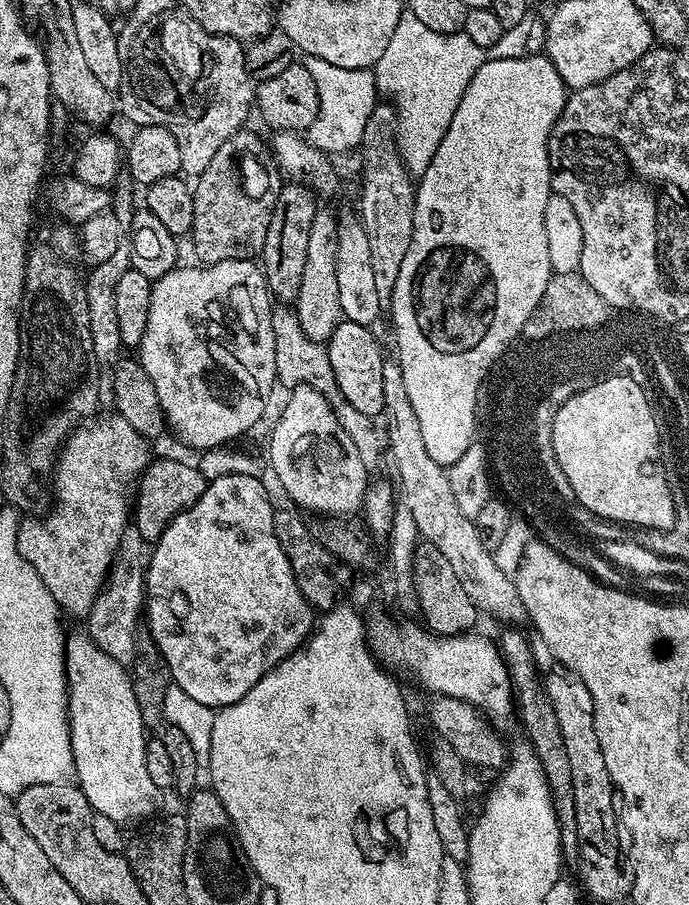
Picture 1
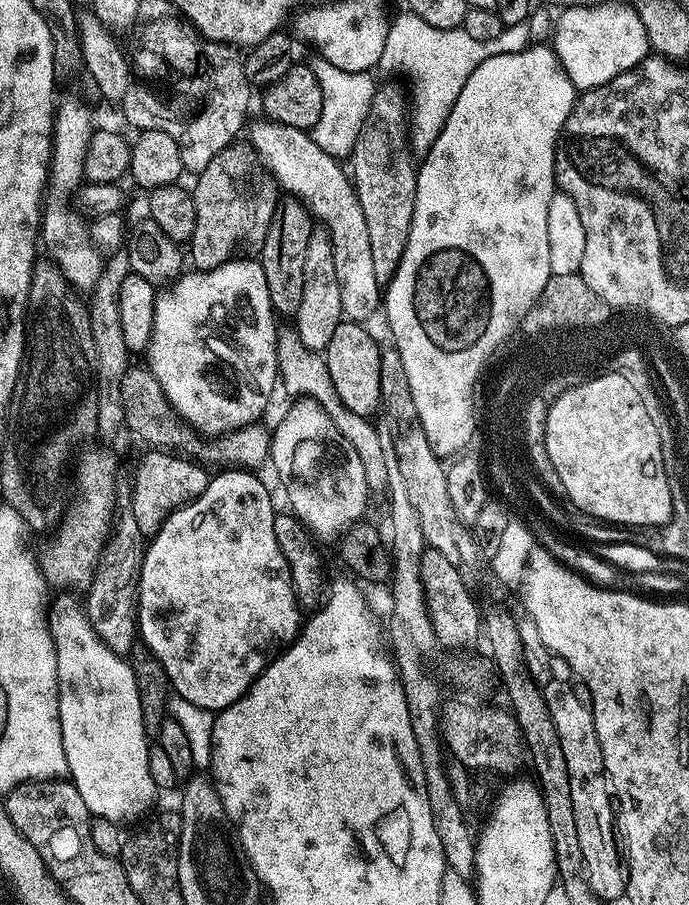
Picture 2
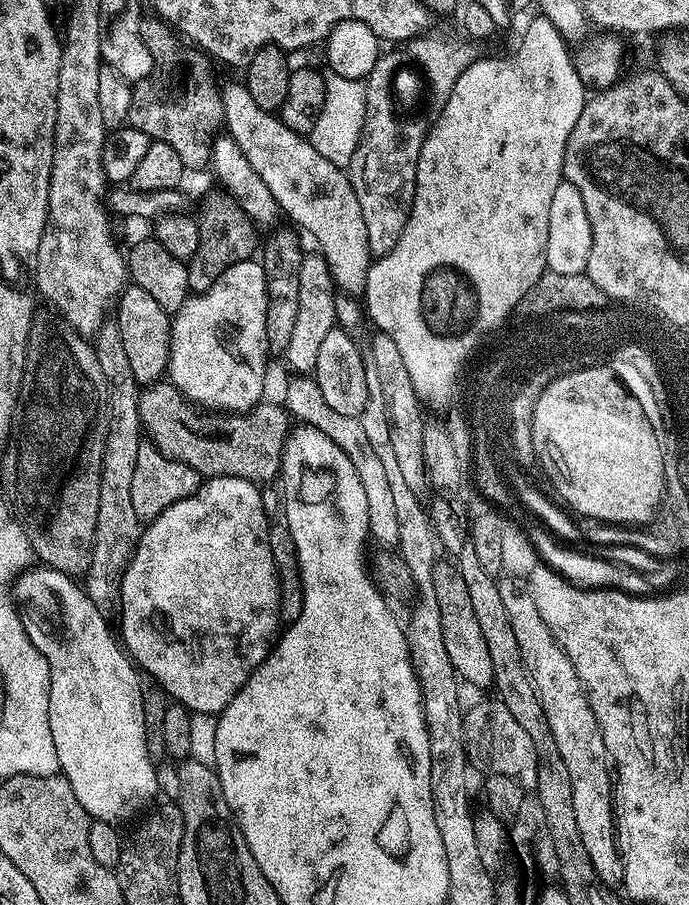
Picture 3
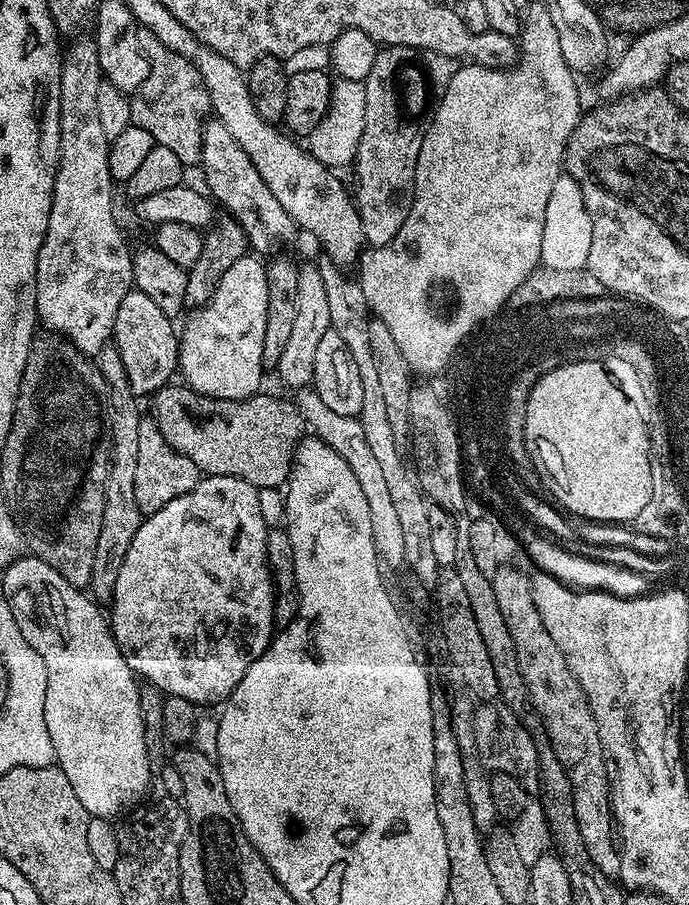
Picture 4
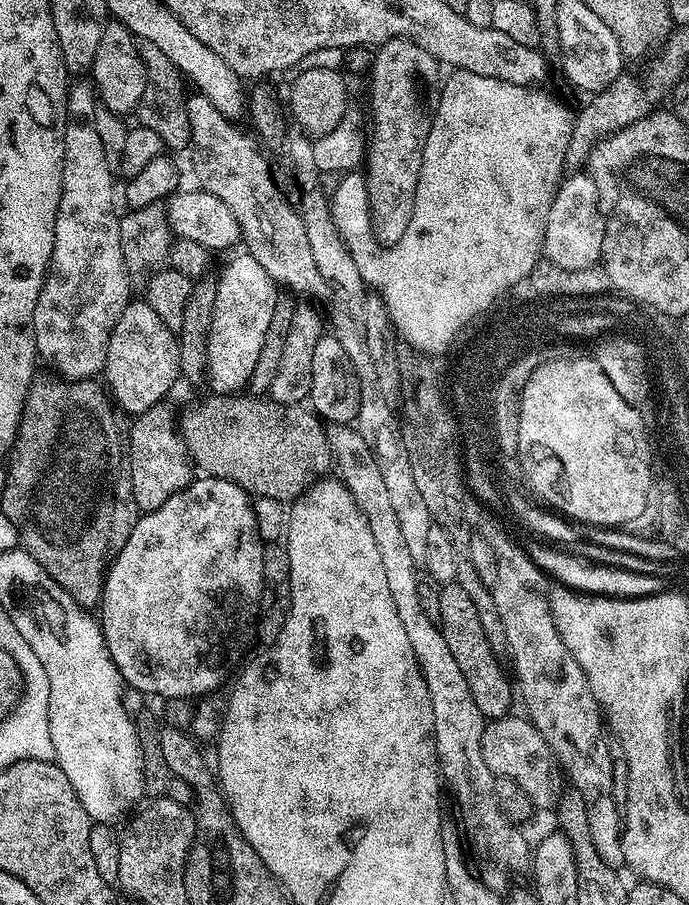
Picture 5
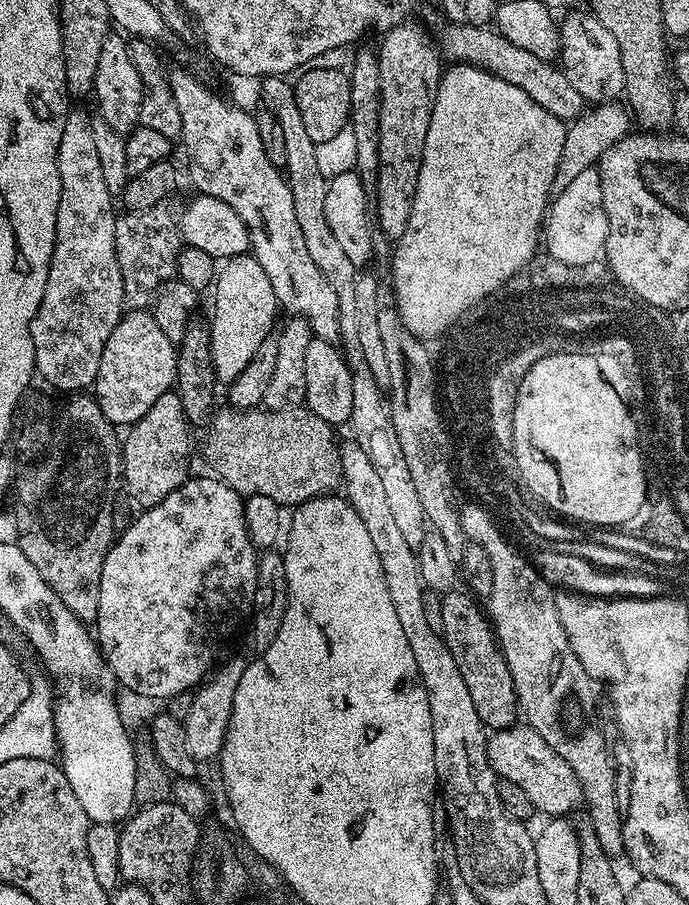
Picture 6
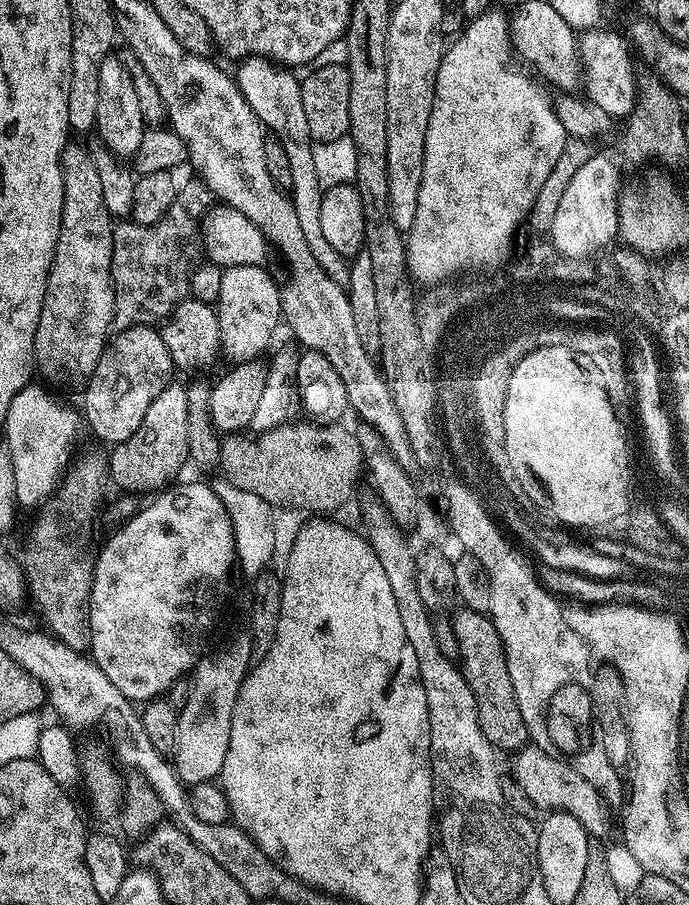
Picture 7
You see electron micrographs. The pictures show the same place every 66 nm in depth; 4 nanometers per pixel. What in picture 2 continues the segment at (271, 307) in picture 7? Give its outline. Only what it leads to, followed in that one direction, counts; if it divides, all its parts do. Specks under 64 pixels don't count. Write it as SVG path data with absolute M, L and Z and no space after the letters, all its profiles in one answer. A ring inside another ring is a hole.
M259 259L231 260L209 272L189 271L187 274L181 275L168 291L170 291L169 294L161 293L156 298L155 324L152 341L146 354L146 359L148 359L146 364L154 374L154 378L158 378L158 386L162 386L166 398L172 403L176 413L201 434L219 434L257 423L261 419L260 415L268 408L272 387L277 387L278 384L276 366L276 337L278 335L276 323L278 320L272 310L270 290L266 290L266 274L262 270Z

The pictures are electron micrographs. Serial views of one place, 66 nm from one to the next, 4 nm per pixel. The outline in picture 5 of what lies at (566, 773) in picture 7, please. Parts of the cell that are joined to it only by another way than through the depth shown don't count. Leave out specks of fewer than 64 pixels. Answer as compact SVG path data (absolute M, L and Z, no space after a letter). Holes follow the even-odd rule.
M509 714L487 721L483 730L482 744L486 768L493 776L506 776L517 782L526 796L530 798L535 809L547 808L553 803L552 768L554 769L554 762L548 744L530 720Z

